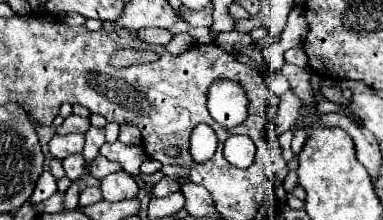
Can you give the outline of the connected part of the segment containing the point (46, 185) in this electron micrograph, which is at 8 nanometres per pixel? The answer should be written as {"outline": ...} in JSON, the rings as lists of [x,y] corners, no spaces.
{"outline":[[[43,172],[41,176],[39,176],[39,182],[37,182],[37,186],[35,186],[35,190],[33,190],[33,194],[31,194],[31,202],[33,204],[39,204],[39,202],[43,202],[43,200],[47,200],[51,194],[55,194],[57,192],[57,182],[55,182],[55,178],[53,178],[53,174],[51,172]]]}

